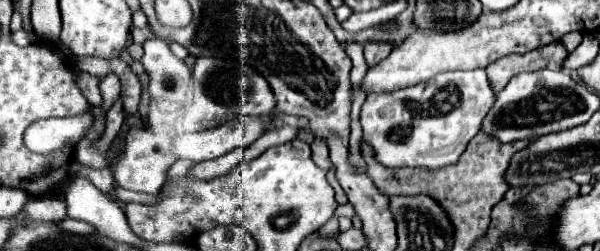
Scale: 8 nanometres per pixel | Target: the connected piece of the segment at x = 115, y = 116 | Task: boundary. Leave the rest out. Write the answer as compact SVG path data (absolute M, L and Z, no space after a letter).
M118 96L118 100L114 102L114 106L108 110L106 114L106 130L102 134L102 140L98 142L98 148L102 152L108 152L112 140L118 136L120 128L122 128L122 122L124 122L124 110L122 110L122 96Z

